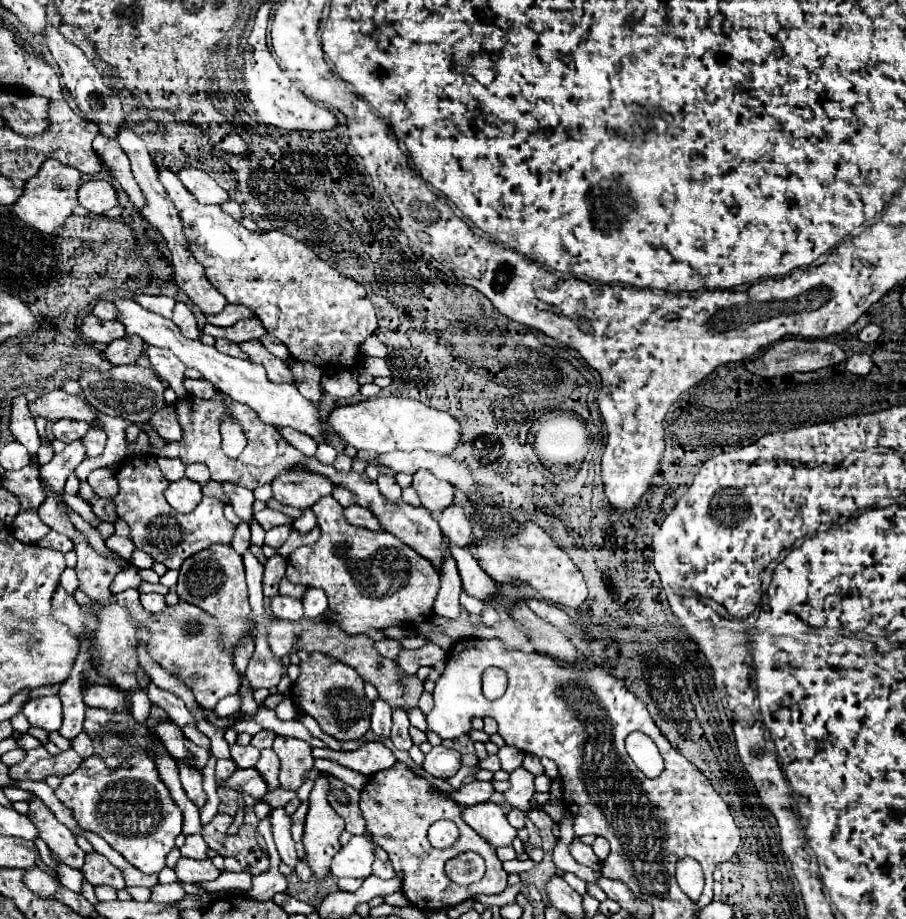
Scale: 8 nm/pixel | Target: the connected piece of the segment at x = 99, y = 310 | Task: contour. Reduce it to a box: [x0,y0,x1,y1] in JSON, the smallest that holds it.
[93,300,117,320]

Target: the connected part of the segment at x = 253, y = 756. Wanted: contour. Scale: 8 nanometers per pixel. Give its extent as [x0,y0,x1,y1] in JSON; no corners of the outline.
[231,744,259,770]

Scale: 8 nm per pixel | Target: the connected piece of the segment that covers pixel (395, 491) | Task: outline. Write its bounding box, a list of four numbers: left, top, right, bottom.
[377,474,401,500]

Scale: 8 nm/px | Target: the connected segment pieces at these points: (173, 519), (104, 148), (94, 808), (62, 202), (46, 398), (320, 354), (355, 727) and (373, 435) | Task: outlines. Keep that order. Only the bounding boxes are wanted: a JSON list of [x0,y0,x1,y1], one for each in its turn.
[[115,456,235,570],[93,134,145,210],[55,754,183,874],[13,160,81,232],[29,390,101,428],[159,168,379,375],[291,652,371,740],[329,398,461,454]]

